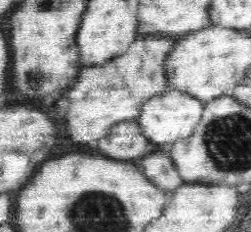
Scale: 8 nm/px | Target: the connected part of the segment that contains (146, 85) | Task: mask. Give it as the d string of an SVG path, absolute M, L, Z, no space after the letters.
M137 38L128 50L101 66L82 66L76 77L77 83L65 93L69 99L69 109L63 119L63 137L71 143L89 143L102 139L115 123L131 121L141 111L139 107L152 97L161 95L168 87L163 71L163 57L171 49L172 39Z

